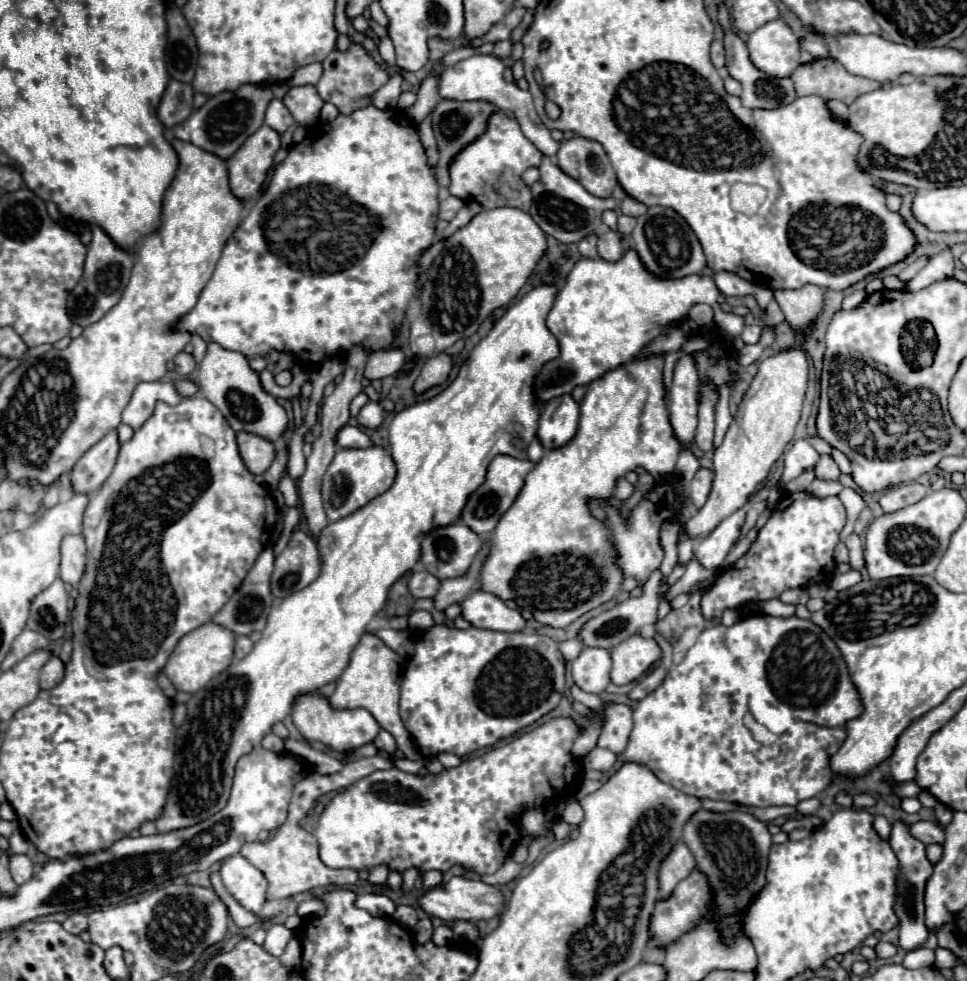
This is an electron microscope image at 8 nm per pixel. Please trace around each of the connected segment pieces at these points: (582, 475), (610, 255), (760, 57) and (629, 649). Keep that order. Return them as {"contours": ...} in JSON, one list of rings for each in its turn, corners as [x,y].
{"contours":[[[[652,354],[652,356],[636,356],[624,364],[620,364],[614,370],[608,370],[606,374],[602,374],[598,380],[588,384],[588,392],[580,404],[580,422],[578,422],[578,432],[576,436],[554,450],[546,450],[542,460],[534,466],[534,470],[526,476],[526,484],[522,488],[522,492],[518,494],[516,502],[508,508],[508,512],[500,518],[500,522],[496,524],[496,528],[490,532],[490,552],[486,556],[486,562],[480,570],[480,588],[484,592],[490,592],[502,600],[514,600],[518,604],[518,608],[528,610],[534,614],[534,618],[540,624],[552,626],[552,628],[564,628],[570,622],[574,622],[576,618],[580,618],[582,614],[586,614],[592,608],[598,608],[600,604],[610,602],[612,598],[618,596],[620,592],[620,584],[622,584],[622,576],[620,576],[620,568],[616,568],[616,560],[612,560],[612,542],[608,536],[608,530],[604,528],[602,520],[596,520],[590,512],[588,512],[588,498],[610,498],[614,494],[614,486],[616,480],[620,476],[624,476],[628,470],[634,470],[636,466],[643,467],[650,472],[656,482],[667,479],[674,474],[676,460],[680,454],[680,442],[674,434],[674,428],[670,424],[670,416],[668,416],[668,404],[666,404],[666,388],[664,388],[664,354]]],[[[604,230],[598,236],[598,254],[604,260],[620,260],[624,256],[626,248],[624,248],[624,240],[622,234],[616,230]]],[[[774,20],[752,32],[748,50],[752,64],[774,78],[786,78],[800,65],[798,36],[784,20]]],[[[630,636],[612,648],[612,682],[622,686],[638,680],[656,660],[660,660],[660,654],[654,638]]]]}

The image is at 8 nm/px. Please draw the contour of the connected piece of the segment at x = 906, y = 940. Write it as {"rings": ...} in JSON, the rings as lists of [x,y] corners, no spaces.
{"rings":[[[896,822],[890,834],[890,848],[898,858],[898,878],[896,878],[896,902],[894,912],[898,916],[898,930],[900,930],[900,946],[904,950],[916,950],[928,938],[928,928],[924,924],[924,890],[926,882],[932,876],[932,864],[926,856],[926,846],[908,834],[908,826]]]}

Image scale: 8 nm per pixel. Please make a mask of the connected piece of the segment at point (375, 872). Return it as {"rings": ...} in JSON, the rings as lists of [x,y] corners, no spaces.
{"rings":[[[380,864],[380,866],[374,866],[374,868],[370,870],[368,880],[370,880],[372,884],[384,884],[386,878],[388,878],[388,874],[390,874],[388,866],[386,866],[386,864]]]}

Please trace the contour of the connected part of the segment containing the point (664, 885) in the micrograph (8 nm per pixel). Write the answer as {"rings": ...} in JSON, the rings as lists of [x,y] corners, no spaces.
{"rings":[[[678,842],[670,854],[660,862],[658,868],[658,884],[660,884],[660,900],[666,900],[676,884],[684,880],[696,868],[696,860],[692,860],[692,852],[684,842]]]}

